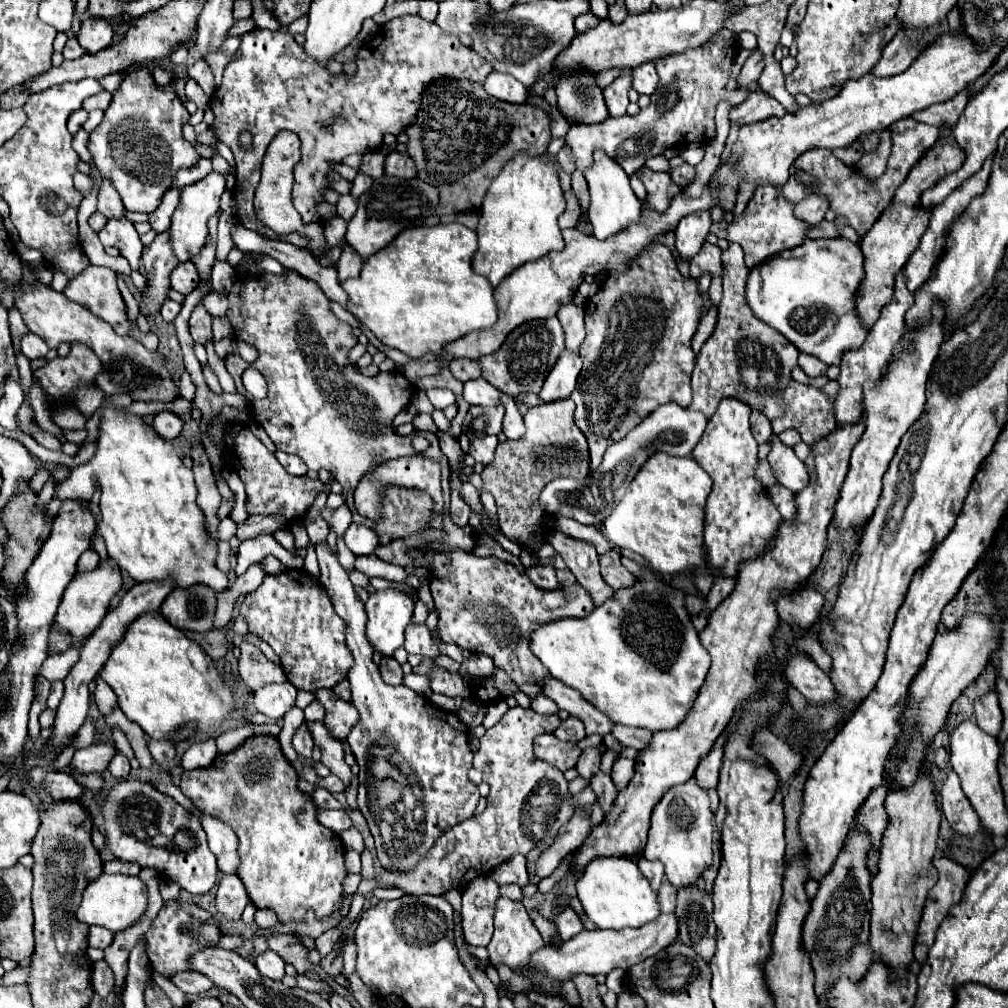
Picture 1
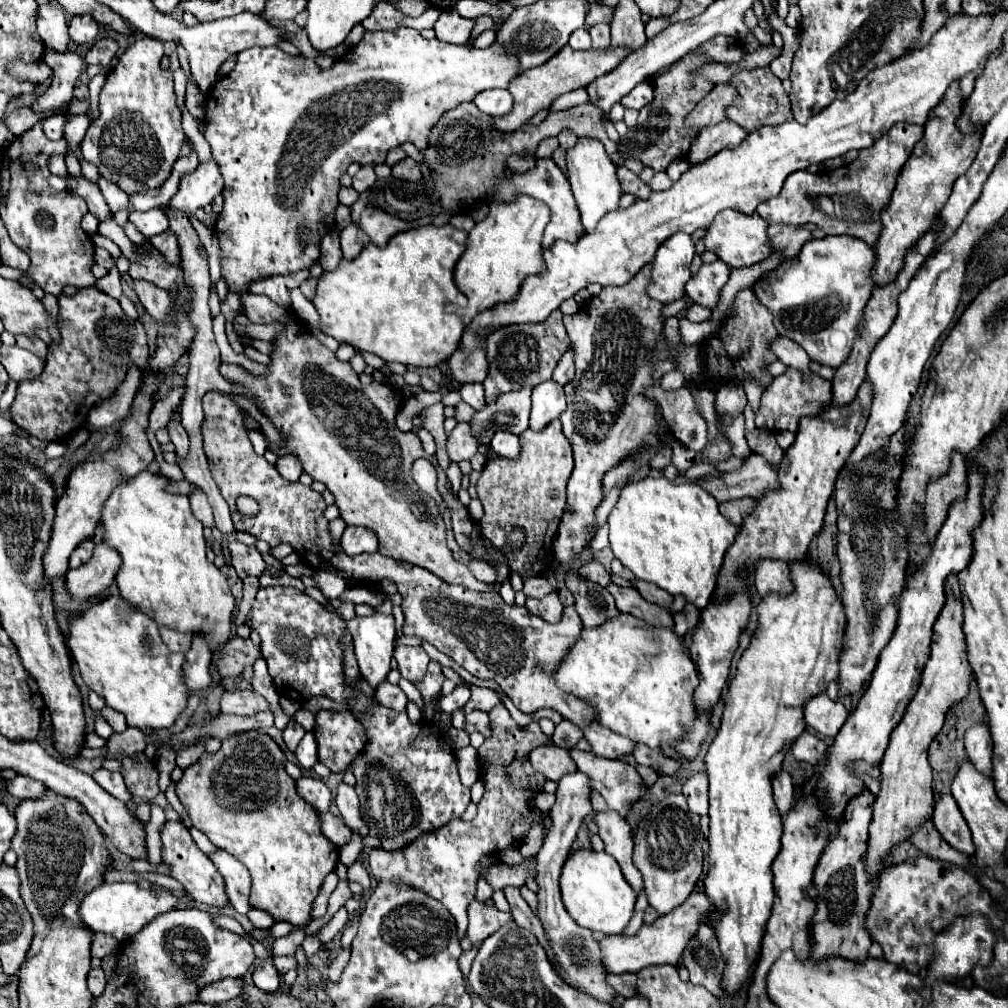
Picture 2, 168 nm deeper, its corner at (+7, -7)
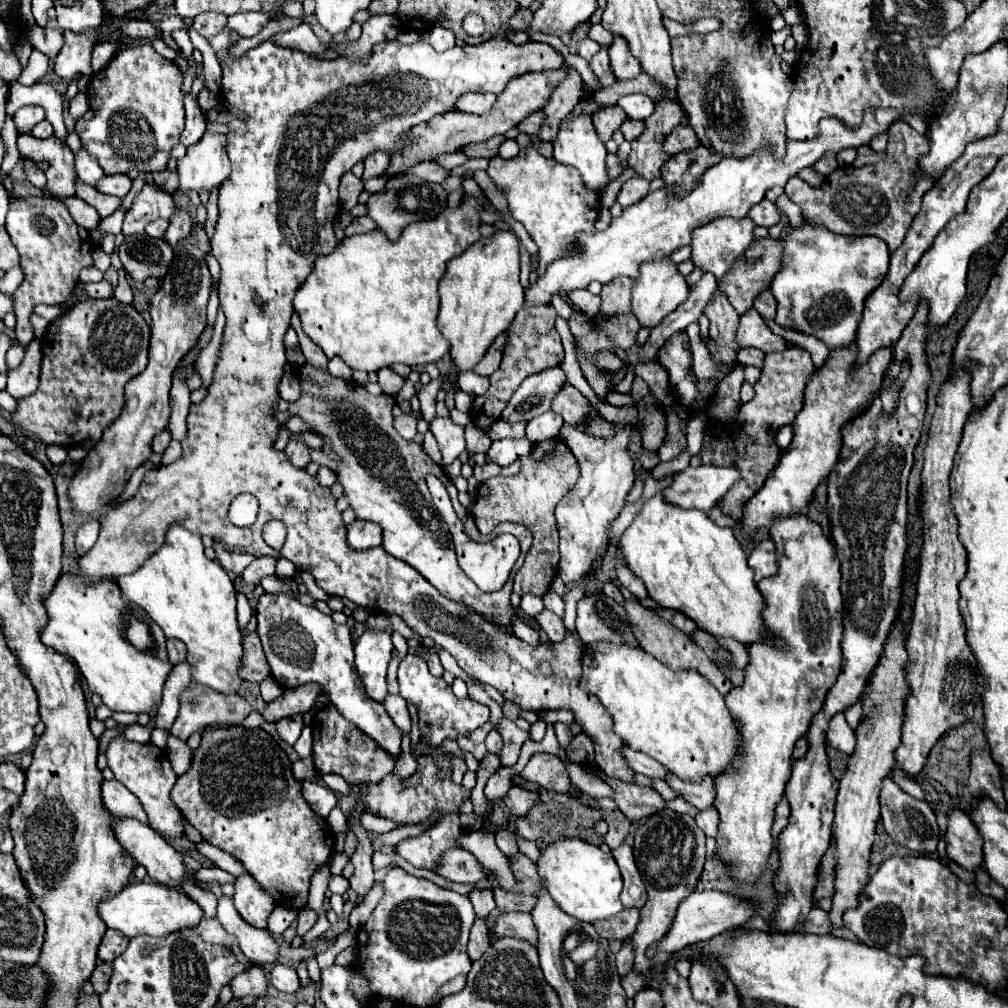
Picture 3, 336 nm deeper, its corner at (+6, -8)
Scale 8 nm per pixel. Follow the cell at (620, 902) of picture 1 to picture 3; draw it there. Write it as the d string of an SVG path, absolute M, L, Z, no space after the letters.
M564 838L542 850L538 860L538 874L546 880L546 888L552 900L570 916L594 924L598 920L610 920L624 910L620 900L622 876L618 864L610 854L604 854L598 846L580 838Z

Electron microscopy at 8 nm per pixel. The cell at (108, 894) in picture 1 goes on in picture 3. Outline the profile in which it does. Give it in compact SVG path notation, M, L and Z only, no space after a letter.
M132 882L122 892L102 900L98 904L98 914L104 924L112 930L122 932L124 936L132 938L136 934L148 936L168 936L168 932L176 932L186 926L196 926L202 918L202 908L188 898L184 892L178 892L168 886L160 884L146 884L146 882Z

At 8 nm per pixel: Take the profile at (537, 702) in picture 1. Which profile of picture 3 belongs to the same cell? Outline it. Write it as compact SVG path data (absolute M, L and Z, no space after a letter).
M556 722L556 724L554 724L554 730L556 730L556 738L558 738L560 746L562 746L562 748L568 748L568 744L570 744L570 740L572 740L570 728L568 728L566 724L562 724L562 722Z

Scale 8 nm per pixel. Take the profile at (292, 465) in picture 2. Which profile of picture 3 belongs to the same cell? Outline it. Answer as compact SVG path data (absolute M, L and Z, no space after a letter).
M290 440L286 444L286 450L284 450L286 458L292 462L292 466L296 468L306 468L306 464L310 462L310 448L304 444L304 442L298 442L298 440Z

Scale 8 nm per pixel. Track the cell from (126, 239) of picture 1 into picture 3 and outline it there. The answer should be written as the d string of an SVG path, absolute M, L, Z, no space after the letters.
M18 136L18 150L22 156L30 160L48 160L50 168L46 172L50 192L58 196L74 196L76 194L76 168L74 154L56 136L48 140L38 140L34 136Z

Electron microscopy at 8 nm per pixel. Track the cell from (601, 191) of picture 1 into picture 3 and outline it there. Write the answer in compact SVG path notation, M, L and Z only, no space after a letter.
M578 116L578 118L572 118L570 124L562 124L560 126L560 132L554 140L554 158L560 162L560 164L568 164L568 166L574 166L578 172L582 172L582 184L594 192L594 194L604 194L610 178L608 178L608 168L606 168L606 146L604 142L596 136L596 130L592 126L592 120L590 116Z

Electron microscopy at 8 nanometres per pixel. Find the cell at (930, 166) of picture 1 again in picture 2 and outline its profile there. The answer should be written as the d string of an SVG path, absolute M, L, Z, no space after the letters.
M951 83L945 99L931 111L931 117L927 119L925 123L925 137L915 145L911 157L907 159L907 163L903 165L901 169L901 175L897 179L897 187L893 191L893 197L891 197L891 203L889 207L881 213L881 221L883 221L883 231L881 231L881 237L879 237L879 243L875 245L875 251L877 251L877 261L875 261L875 267L873 267L873 281L877 285L885 285L885 283L891 283L895 279L895 275L899 273L899 269L903 267L903 257L907 253L907 247L913 247L919 237L923 233L927 233L939 211L943 209L943 205L947 203L949 195L951 195L951 187L955 183L955 179L959 175L963 175L973 159L975 159L975 151L979 151L979 139L983 135L983 131L979 131L979 135L959 135L959 129L957 129L957 119L961 115L961 109L963 109L963 95L961 95L961 89L959 89L959 83Z

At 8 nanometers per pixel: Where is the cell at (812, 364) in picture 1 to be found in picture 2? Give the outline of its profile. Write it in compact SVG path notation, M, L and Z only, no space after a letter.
M775 337L775 343L771 345L771 349L775 351L775 357L785 363L787 367L795 367L799 371L807 371L809 369L809 355L797 345L791 343L787 337Z

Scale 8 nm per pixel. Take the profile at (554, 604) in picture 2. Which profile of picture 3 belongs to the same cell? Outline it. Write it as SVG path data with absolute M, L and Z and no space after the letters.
M542 610L538 616L536 616L536 622L540 624L540 628L548 634L548 638L552 642L560 642L564 640L564 634L566 634L566 628L564 628L564 620L560 616L556 616L554 612L550 610Z

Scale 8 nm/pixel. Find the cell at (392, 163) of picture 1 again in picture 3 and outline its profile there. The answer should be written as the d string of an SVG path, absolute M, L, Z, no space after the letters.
M418 162L418 164L414 164L414 168L408 170L408 174L414 174L428 182L442 182L448 176L448 172L444 168L440 168L436 162Z

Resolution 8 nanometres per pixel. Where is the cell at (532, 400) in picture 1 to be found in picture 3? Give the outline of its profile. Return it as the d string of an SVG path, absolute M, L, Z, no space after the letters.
M560 366L548 368L546 372L532 374L518 386L518 390L508 400L502 412L502 420L512 422L512 424L528 422L540 416L542 412L550 410L552 398L556 396L556 392L560 390L564 382L566 382L566 376Z

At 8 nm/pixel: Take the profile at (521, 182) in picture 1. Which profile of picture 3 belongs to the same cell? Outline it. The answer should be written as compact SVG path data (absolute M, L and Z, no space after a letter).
M496 230L494 236L490 236L488 240L478 240L462 256L456 256L448 262L448 270L440 280L438 328L450 342L450 356L460 372L470 370L472 364L476 364L476 360L484 356L492 340L508 328L522 306L524 286L520 284L520 240L512 230Z

